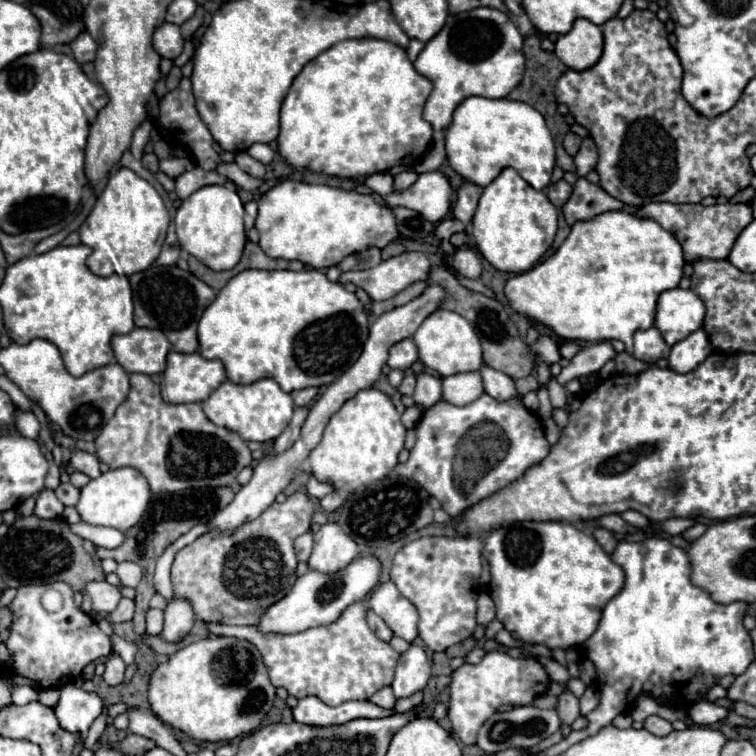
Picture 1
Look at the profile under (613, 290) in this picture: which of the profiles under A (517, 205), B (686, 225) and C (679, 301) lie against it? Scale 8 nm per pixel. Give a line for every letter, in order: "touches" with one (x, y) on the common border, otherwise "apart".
A: touches (532, 267)
B: touches (667, 231)
C: touches (657, 300)

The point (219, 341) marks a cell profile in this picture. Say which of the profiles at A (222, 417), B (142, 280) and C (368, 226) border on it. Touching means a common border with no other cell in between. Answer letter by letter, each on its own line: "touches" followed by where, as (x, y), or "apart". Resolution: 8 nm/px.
A: touches (260, 379)
B: touches (199, 320)
C: touches (315, 268)

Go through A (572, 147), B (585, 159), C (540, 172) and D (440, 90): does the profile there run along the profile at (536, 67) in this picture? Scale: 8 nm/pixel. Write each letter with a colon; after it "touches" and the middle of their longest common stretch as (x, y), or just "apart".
A: touches (564, 147)
B: touches (574, 164)
C: touches (543, 119)
D: touches (524, 68)

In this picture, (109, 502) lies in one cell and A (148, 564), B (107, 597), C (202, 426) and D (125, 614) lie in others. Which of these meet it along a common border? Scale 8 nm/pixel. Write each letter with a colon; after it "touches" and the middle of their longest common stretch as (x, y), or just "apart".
A: touches (141, 516)
B: apart
C: touches (139, 471)
D: apart

